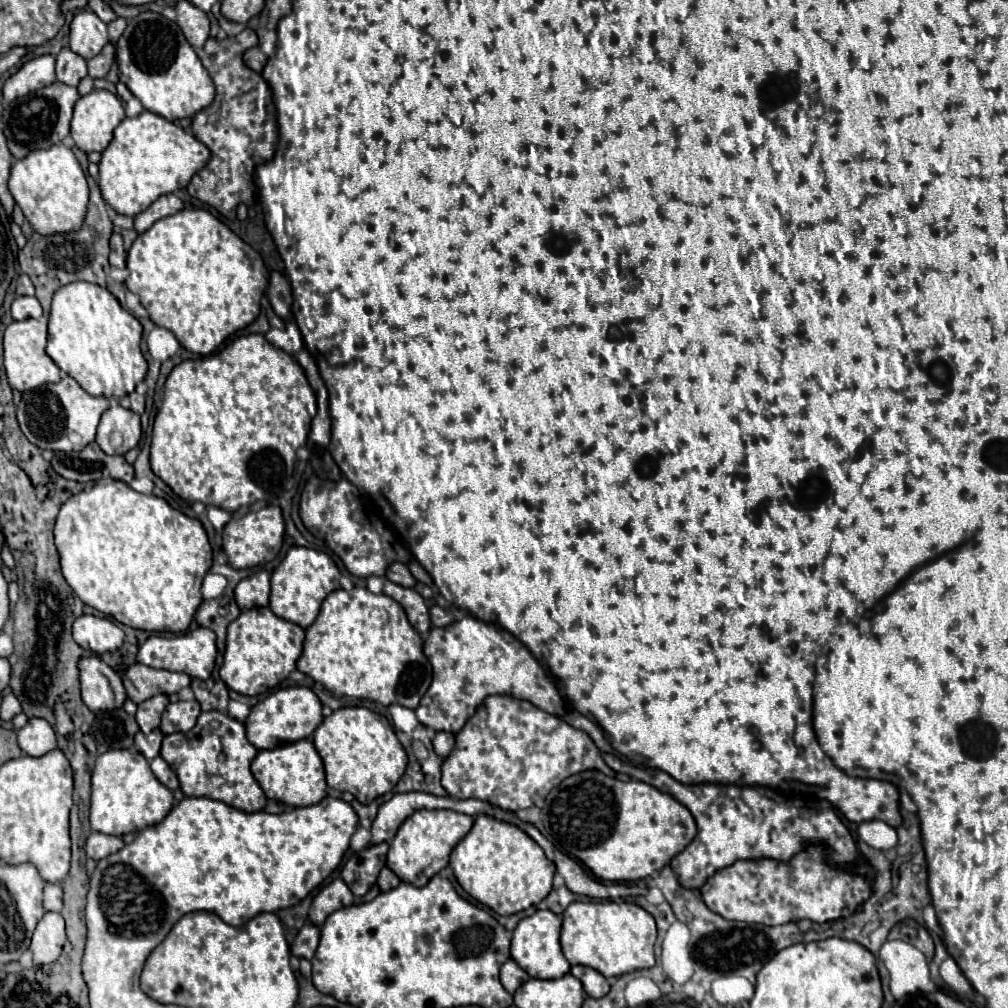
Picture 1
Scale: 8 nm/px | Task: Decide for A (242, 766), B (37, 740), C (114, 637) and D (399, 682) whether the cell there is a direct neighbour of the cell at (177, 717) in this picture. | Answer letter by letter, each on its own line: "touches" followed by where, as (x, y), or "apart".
A: touches (185, 731)
B: apart
C: apart
D: apart

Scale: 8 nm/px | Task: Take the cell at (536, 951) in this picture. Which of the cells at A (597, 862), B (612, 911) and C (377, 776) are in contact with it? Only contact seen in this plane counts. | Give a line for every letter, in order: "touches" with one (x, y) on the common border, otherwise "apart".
A: apart
B: touches (560, 943)
C: apart

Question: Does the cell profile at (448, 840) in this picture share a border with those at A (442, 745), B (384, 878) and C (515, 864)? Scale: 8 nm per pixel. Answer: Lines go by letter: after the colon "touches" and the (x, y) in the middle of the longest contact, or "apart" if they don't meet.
A: apart
B: touches (394, 872)
C: touches (460, 840)

